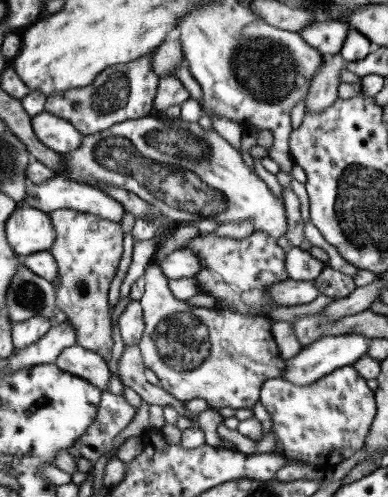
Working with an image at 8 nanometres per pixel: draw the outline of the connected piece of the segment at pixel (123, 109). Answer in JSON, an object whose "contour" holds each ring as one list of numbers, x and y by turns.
{"contour":[[152,52,130,63,106,67,88,86,70,88,54,96,50,94,44,102,43,110,67,120,82,136,95,134,125,120,139,119,151,114,158,77,150,69,150,56]]}

